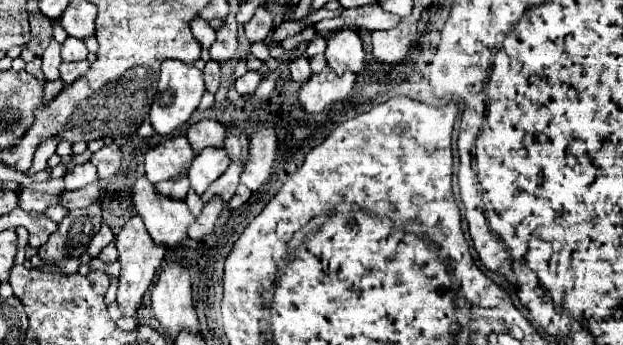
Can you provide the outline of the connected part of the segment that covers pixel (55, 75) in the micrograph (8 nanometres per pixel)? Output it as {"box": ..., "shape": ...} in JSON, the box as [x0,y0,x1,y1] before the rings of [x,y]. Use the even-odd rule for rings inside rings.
{"box":[43,40,61,80],"shape":[[[53,40],[45,54],[43,54],[43,74],[47,80],[59,80],[59,64],[61,64],[61,56],[59,56],[59,44]]]}

